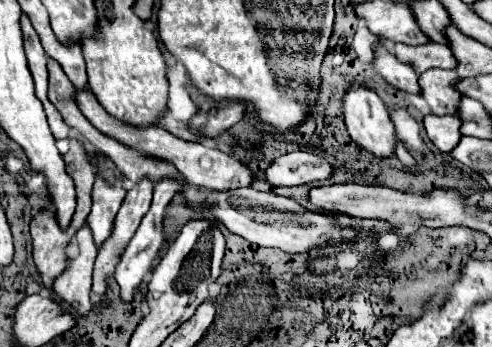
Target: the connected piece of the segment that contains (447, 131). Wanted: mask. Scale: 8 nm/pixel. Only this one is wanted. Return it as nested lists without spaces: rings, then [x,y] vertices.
[[[424,116],[424,128],[428,138],[440,152],[450,152],[460,140],[460,120],[458,116]]]

